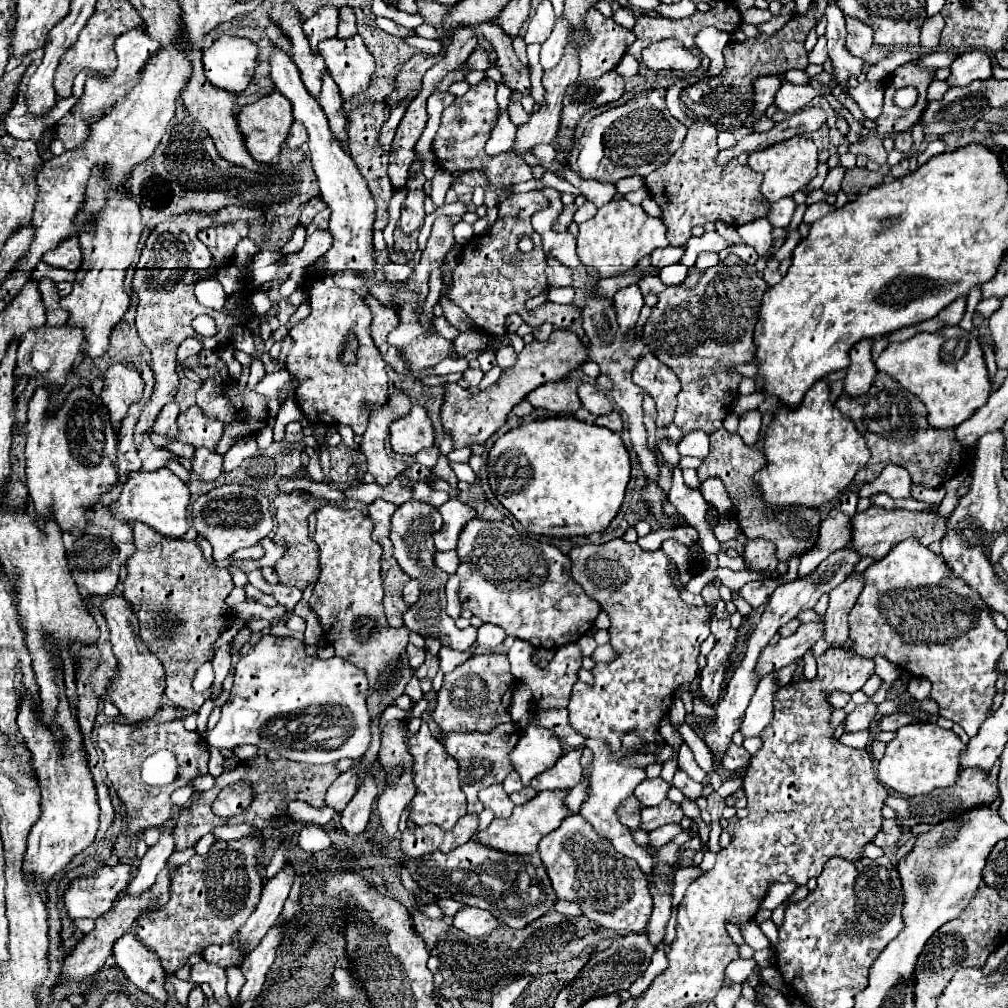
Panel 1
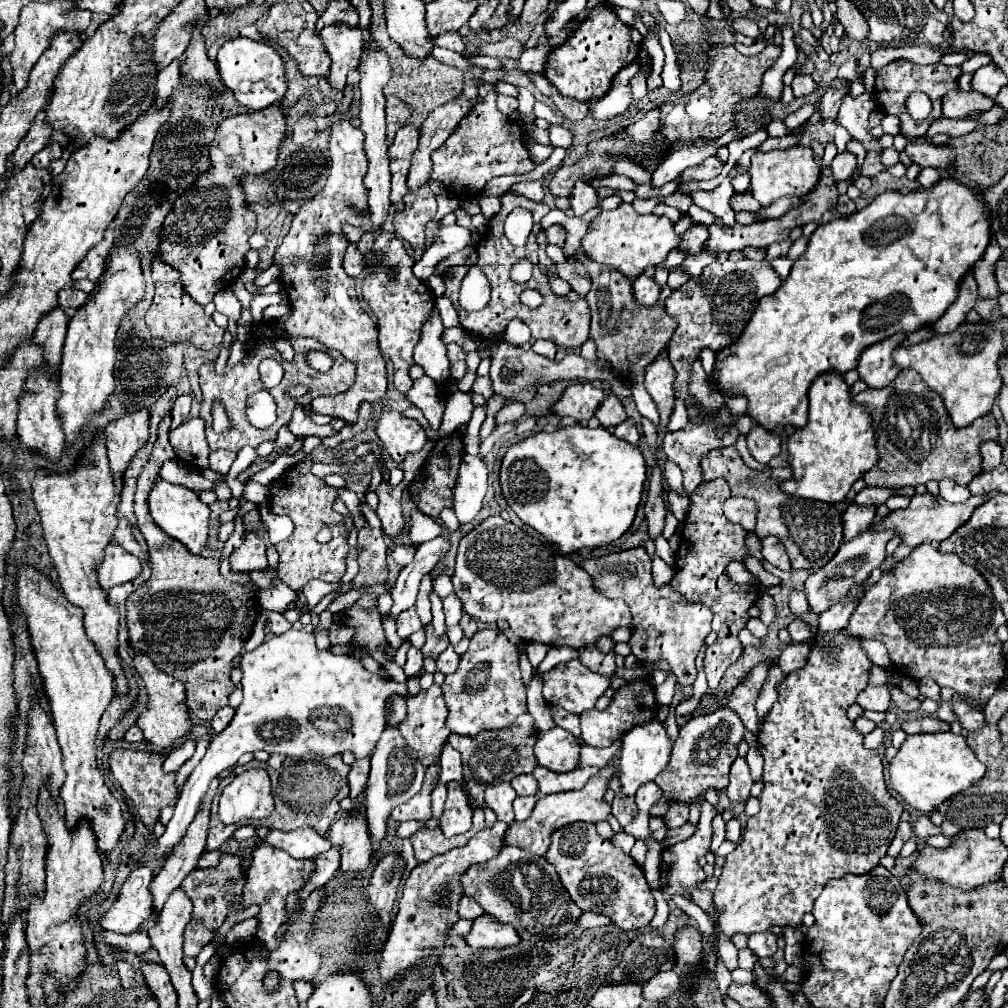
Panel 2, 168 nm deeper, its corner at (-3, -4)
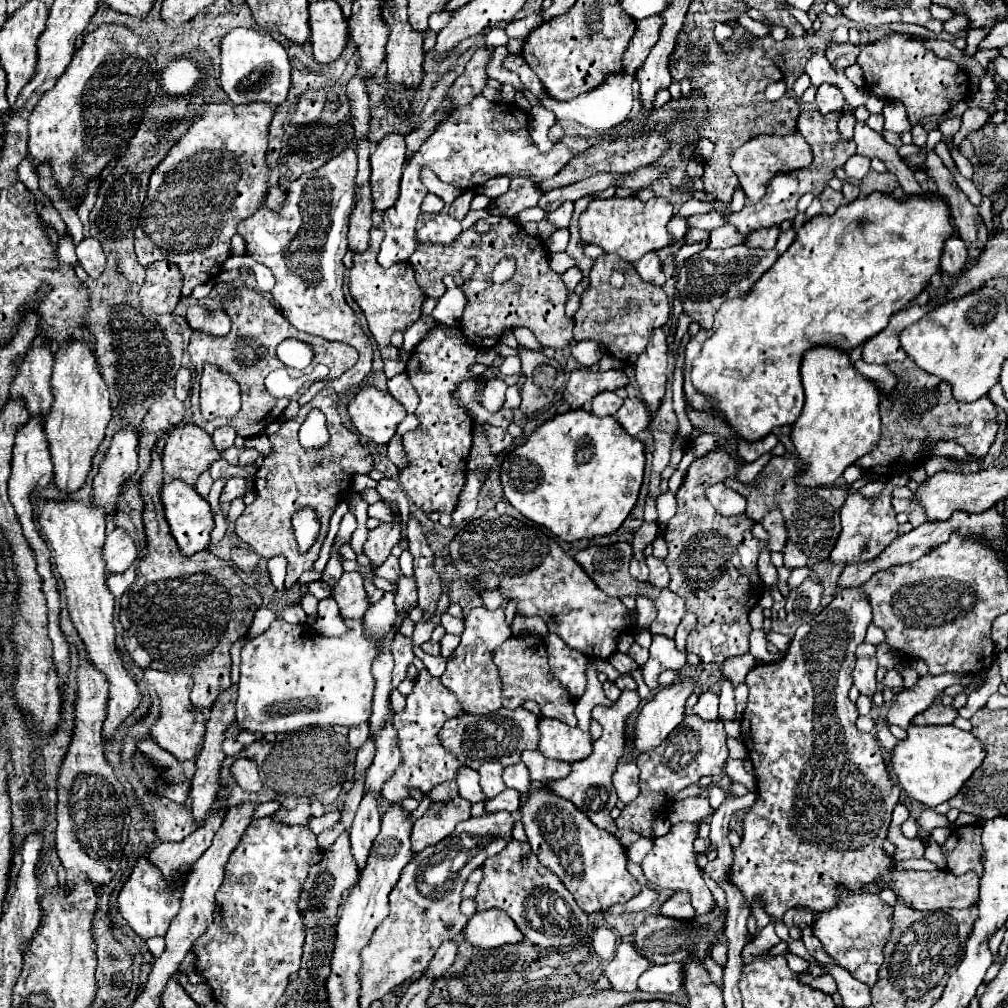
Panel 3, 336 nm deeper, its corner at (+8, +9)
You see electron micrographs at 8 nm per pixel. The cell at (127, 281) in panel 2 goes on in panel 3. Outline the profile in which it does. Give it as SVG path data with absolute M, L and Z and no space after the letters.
M71 341L55 353L51 385L55 401L45 419L45 435L53 461L53 481L59 491L75 493L85 485L93 457L105 439L105 427L111 419L109 391L97 369L95 353L83 341Z

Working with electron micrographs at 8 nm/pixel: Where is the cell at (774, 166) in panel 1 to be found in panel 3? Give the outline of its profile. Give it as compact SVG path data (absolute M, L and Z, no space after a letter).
M793 133L793 135L785 135L785 137L757 135L751 141L747 141L745 145L741 145L737 151L733 151L733 157L731 157L731 169L739 177L741 189L745 191L745 195L751 203L757 203L765 195L769 177L773 177L777 173L789 173L789 171L795 171L801 167L809 167L809 163L811 163L811 147L803 139L801 133Z

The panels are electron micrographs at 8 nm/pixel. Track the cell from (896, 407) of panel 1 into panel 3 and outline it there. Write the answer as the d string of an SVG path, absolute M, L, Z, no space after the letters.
M905 359L903 363L889 363L889 369L897 375L897 387L893 391L893 399L881 397L881 439L877 447L863 455L857 465L865 473L875 475L897 475L905 473L921 463L921 455L929 453L929 449L937 441L955 441L967 449L973 457L985 457L989 447L997 435L997 407L989 397L981 397L973 403L953 401L953 393L947 381L941 381L935 375L925 373L915 365L913 359Z

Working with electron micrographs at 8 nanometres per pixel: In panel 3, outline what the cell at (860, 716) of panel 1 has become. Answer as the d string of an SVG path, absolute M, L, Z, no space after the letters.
M861 657L861 659L857 659L853 677L855 677L855 687L859 689L859 693L873 695L877 691L875 671L877 671L877 659L875 657Z

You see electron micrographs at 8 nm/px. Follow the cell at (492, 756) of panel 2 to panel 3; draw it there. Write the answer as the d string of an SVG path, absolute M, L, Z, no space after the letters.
M497 709L497 713L487 715L459 715L439 729L439 741L457 759L471 769L479 769L483 761L497 761L501 765L513 765L521 761L525 749L537 749L537 717L527 709Z

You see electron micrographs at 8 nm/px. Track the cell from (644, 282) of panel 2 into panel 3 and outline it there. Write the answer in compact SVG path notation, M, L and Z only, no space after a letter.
M645 253L645 257L641 257L637 263L633 263L637 273L641 275L641 279L653 283L653 285L663 285L665 283L665 273L663 273L663 265L659 261L657 253Z

